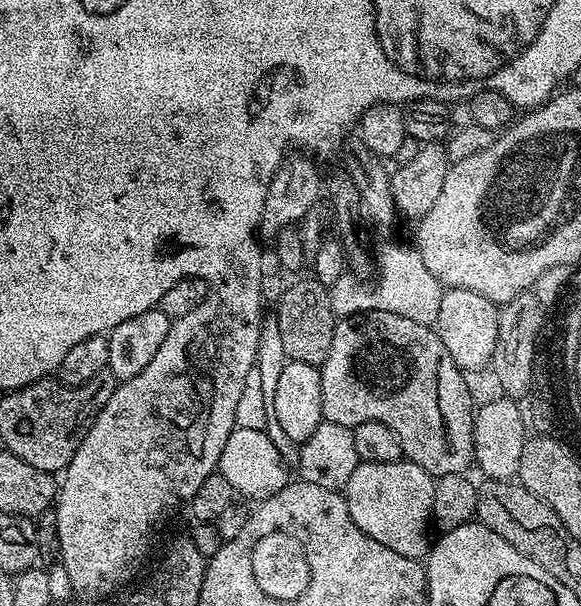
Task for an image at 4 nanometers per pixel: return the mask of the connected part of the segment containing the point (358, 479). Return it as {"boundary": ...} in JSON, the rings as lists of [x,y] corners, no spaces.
{"boundary":[[[409,459],[393,462],[360,462],[345,487],[345,499],[353,522],[369,538],[405,554],[405,558],[422,561],[429,552],[427,528],[431,524],[431,507],[435,480],[421,466]]]}

